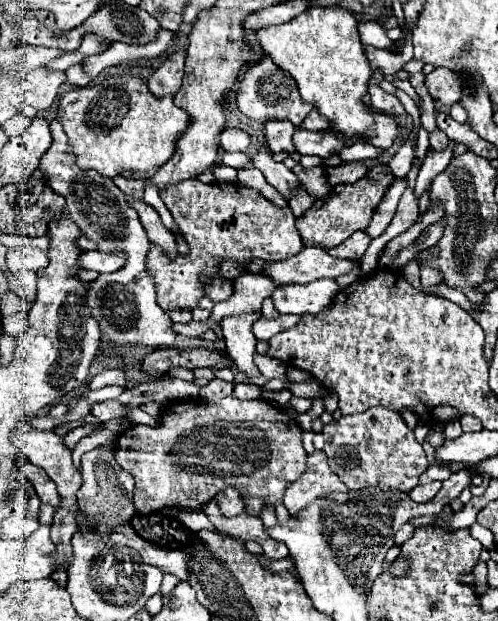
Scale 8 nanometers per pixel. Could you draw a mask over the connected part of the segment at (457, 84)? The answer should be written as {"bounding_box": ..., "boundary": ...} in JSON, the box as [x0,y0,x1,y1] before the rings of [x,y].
{"bounding_box":[424,67,462,107],"boundary":[[[446,67],[434,69],[430,75],[426,75],[424,83],[426,83],[430,95],[436,101],[440,99],[440,103],[446,107],[452,107],[462,97],[462,77]]]}

